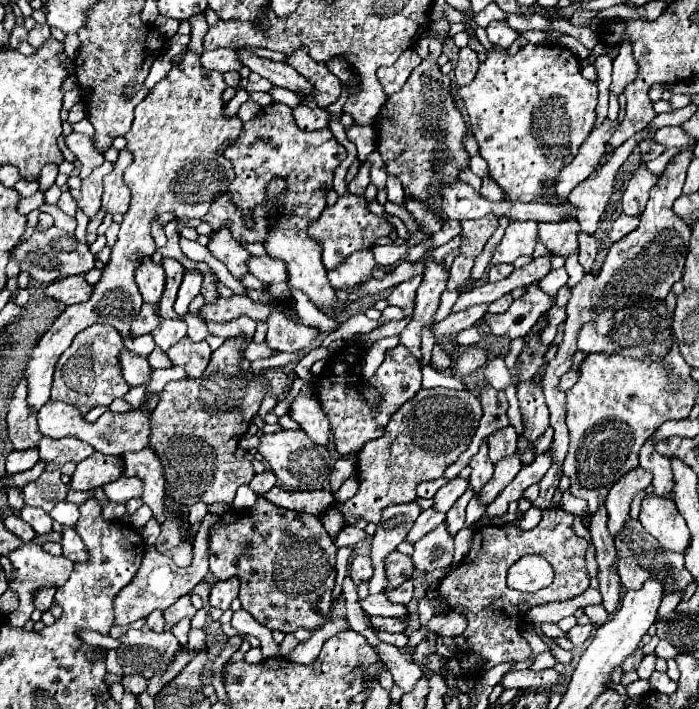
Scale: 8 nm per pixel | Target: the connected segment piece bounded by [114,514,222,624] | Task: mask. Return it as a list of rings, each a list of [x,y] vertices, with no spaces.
[[[214,514],[204,516],[204,522],[198,530],[198,542],[194,544],[194,560],[188,568],[178,568],[170,558],[162,556],[154,546],[146,548],[142,566],[136,572],[134,580],[126,588],[122,588],[118,592],[118,596],[114,598],[114,622],[116,624],[130,624],[138,618],[146,618],[156,608],[166,610],[178,598],[182,598],[184,594],[190,594],[190,590],[208,574],[208,534],[210,534],[212,524],[218,524],[220,520],[222,518],[214,516]]]

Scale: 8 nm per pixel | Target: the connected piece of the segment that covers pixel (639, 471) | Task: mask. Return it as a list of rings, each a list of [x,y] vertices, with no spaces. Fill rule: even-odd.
[[[642,466],[634,468],[634,472],[628,472],[610,488],[606,498],[606,510],[608,510],[608,530],[610,534],[616,534],[622,530],[624,522],[628,520],[628,510],[632,496],[640,490],[644,490],[652,482],[650,472],[646,472]]]

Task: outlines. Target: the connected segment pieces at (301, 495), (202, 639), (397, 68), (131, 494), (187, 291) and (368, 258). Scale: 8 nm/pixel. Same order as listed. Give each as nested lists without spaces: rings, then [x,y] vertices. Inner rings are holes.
[[[272,488],[264,498],[272,500],[278,506],[284,506],[288,510],[298,510],[298,512],[308,512],[314,516],[320,516],[324,508],[328,508],[334,502],[332,492],[328,490],[316,490],[316,492],[288,492],[282,488]]]
[[[192,628],[188,634],[188,648],[192,650],[200,650],[206,646],[206,634],[202,628]]]
[[[406,50],[392,66],[378,68],[376,76],[378,76],[378,80],[380,80],[380,84],[382,84],[384,92],[386,92],[386,96],[398,92],[398,90],[406,84],[410,72],[412,72],[420,62],[422,62],[422,60],[420,60],[420,56],[418,56],[414,50]]]
[[[122,476],[122,478],[118,478],[116,482],[104,484],[102,490],[104,490],[104,494],[106,494],[108,500],[126,504],[130,498],[140,498],[140,496],[142,496],[142,480]]]
[[[186,272],[184,274],[184,280],[182,280],[182,286],[178,290],[178,298],[176,298],[176,304],[174,304],[174,310],[176,314],[182,318],[186,312],[188,312],[188,304],[192,302],[192,298],[200,292],[200,286],[202,286],[202,274],[200,272]]]
[[[372,250],[366,252],[354,252],[354,256],[348,256],[342,266],[328,270],[328,280],[332,288],[342,288],[346,292],[354,292],[360,282],[364,282],[370,274],[372,268],[376,266]]]

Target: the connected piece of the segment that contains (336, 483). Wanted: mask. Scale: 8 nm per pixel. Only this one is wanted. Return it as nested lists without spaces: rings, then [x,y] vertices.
[[[340,458],[336,464],[334,464],[334,470],[332,470],[332,476],[330,476],[330,486],[332,486],[332,492],[336,492],[344,480],[348,480],[354,472],[354,462],[350,458]]]

